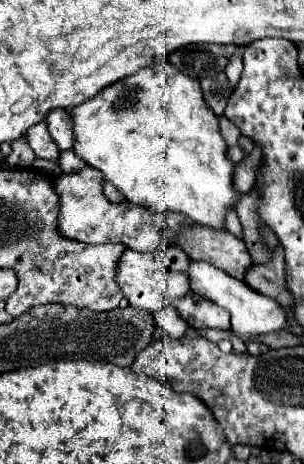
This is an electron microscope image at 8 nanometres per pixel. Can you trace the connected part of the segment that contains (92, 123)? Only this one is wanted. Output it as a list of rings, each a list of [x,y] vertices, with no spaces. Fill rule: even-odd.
[[[155,60],[153,66],[141,68],[135,76],[107,86],[95,98],[71,108],[69,116],[73,120],[75,154],[101,170],[129,202],[155,212],[183,212],[201,226],[223,228],[225,212],[237,198],[231,182],[233,162],[225,156],[227,146],[219,132],[219,118],[205,104],[197,80],[183,76],[167,60]]]

